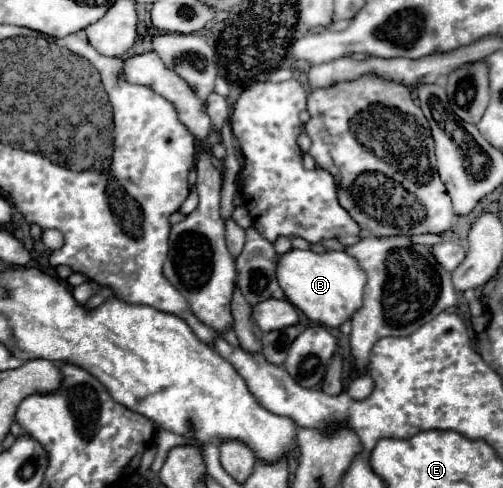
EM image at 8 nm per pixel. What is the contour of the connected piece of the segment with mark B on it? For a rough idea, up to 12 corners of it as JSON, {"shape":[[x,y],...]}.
{"shape":[[293,248],[277,280],[309,320],[339,328],[363,306],[347,252]]}

